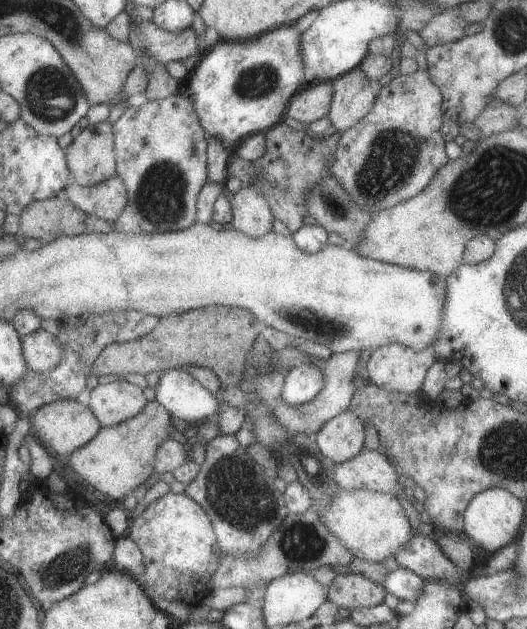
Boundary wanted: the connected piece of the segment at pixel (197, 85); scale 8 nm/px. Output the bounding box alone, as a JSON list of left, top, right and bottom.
[186,24,308,154]

